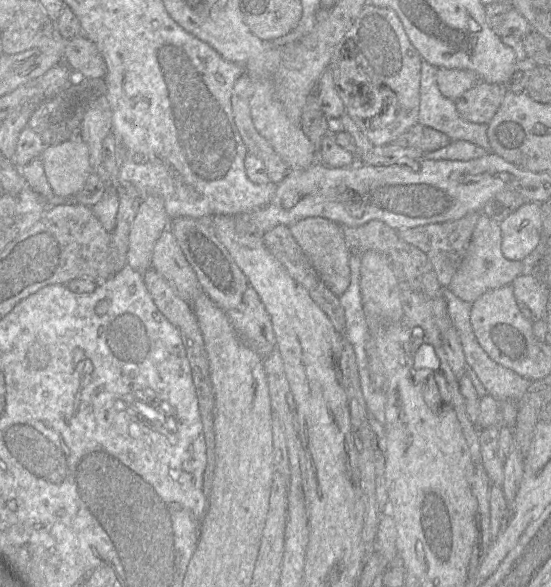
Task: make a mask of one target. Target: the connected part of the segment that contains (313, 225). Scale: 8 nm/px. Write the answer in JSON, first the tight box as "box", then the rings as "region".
{"box":[288,217,352,297],"region":[[[308,217],[288,227],[320,279],[334,295],[340,297],[350,284],[349,260],[352,253],[345,241],[343,227],[321,217]]]}

